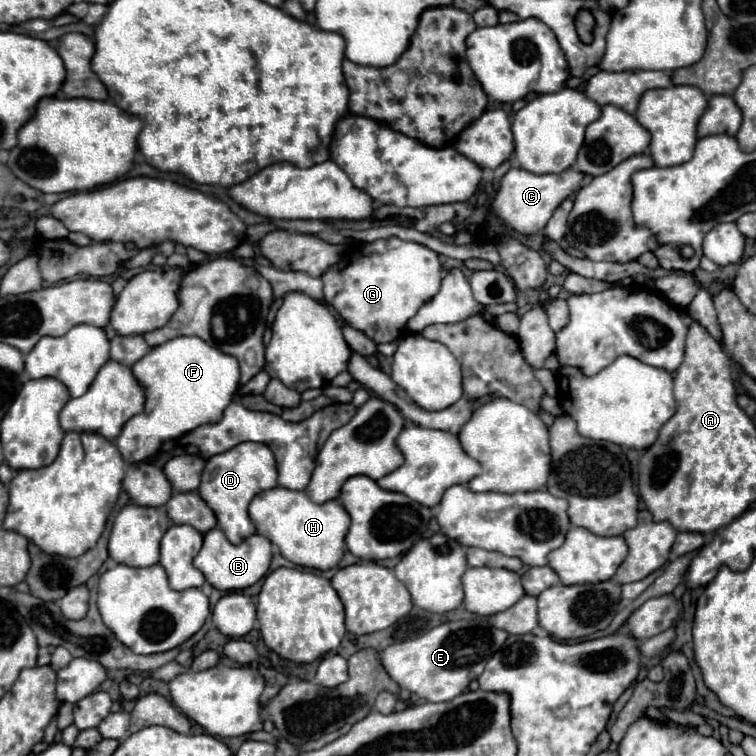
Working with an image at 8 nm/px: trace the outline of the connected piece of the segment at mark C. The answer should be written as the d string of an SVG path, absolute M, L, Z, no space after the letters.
M511 167L505 177L501 179L501 187L495 195L495 201L493 201L493 209L495 213L505 221L505 225L509 229L515 229L517 233L539 233L549 217L553 215L553 211L569 197L569 195L575 195L579 189L581 189L581 183L583 183L583 173L569 167L565 169L563 173L557 173L557 175L535 175L535 173L529 173L521 167Z

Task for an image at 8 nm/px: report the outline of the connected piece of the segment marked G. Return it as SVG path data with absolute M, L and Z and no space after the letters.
M389 237L373 243L355 243L321 279L325 283L325 301L331 303L351 327L363 331L379 345L399 339L405 321L409 321L425 301L437 295L443 273L435 251L421 243Z

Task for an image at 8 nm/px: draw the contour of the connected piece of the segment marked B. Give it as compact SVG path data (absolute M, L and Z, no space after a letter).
M217 527L203 535L203 547L193 559L193 565L219 591L237 591L237 589L251 587L261 577L265 577L265 573L269 571L269 563L271 563L271 541L267 537L255 533L247 537L243 543L233 545Z

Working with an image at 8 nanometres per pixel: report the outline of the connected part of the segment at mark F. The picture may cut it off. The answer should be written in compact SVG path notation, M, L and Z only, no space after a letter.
M177 337L165 345L153 347L133 367L135 379L145 389L145 411L131 417L115 445L127 463L139 463L155 455L155 449L169 439L177 439L197 425L217 423L235 395L263 393L269 383L265 371L257 373L247 385L239 383L239 363L235 357L213 349L199 337Z

